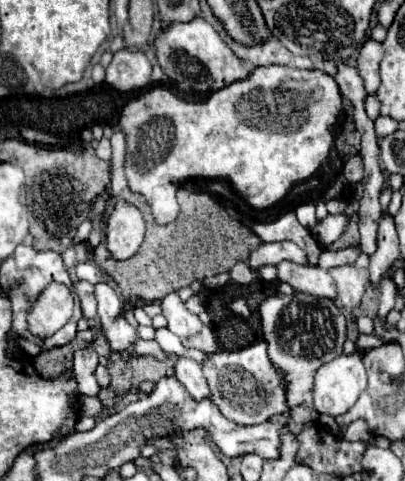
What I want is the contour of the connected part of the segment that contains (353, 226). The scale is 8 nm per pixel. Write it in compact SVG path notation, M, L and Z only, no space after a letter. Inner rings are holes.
M354 213L354 215L352 215L352 221L350 221L350 225L348 225L348 229L346 229L346 233L344 233L344 235L342 235L338 241L330 243L328 247L320 243L320 249L328 249L328 251L340 251L340 249L348 249L348 247L358 245L358 243L360 243L360 233L358 233L358 215Z

